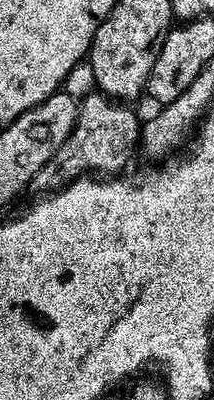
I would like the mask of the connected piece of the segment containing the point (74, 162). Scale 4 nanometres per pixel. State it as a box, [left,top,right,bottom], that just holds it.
[30,91,142,195]

